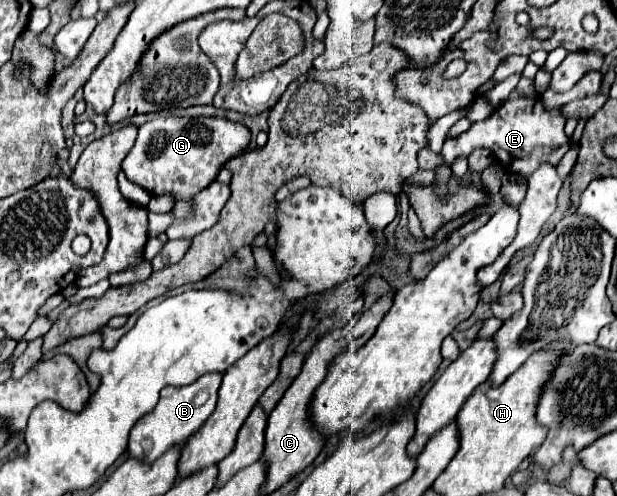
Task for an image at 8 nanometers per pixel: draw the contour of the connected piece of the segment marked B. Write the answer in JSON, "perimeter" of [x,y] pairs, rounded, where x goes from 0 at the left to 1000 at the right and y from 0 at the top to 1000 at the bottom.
{"perimeter":[[[335,752],[310,776],[297,776],[297,780],[271,776],[271,780],[264,780],[254,821],[245,833],[238,833],[232,845],[225,845],[225,853],[212,865],[209,897],[206,897],[209,921],[219,921],[232,933],[248,933],[271,905],[287,901],[290,893],[300,893],[316,869],[323,869],[326,857],[348,829],[352,784],[358,776],[358,760],[361,760],[358,752]]]}

